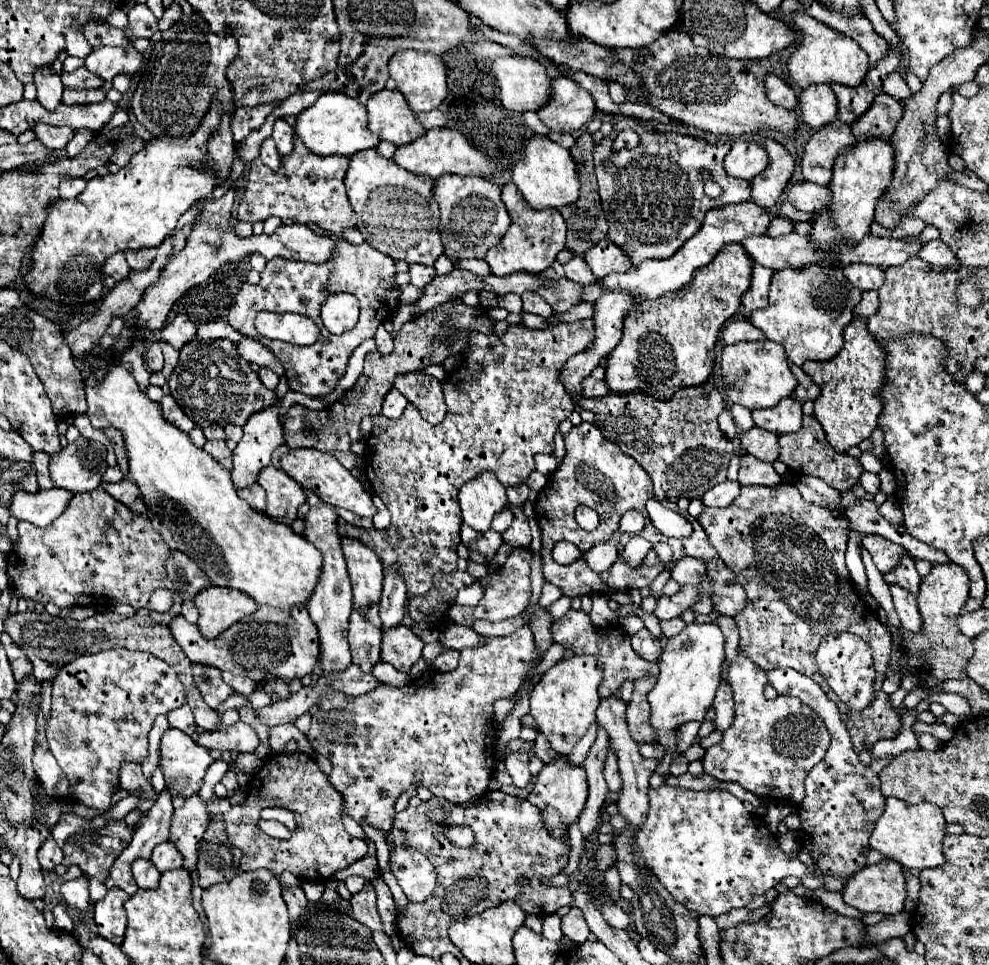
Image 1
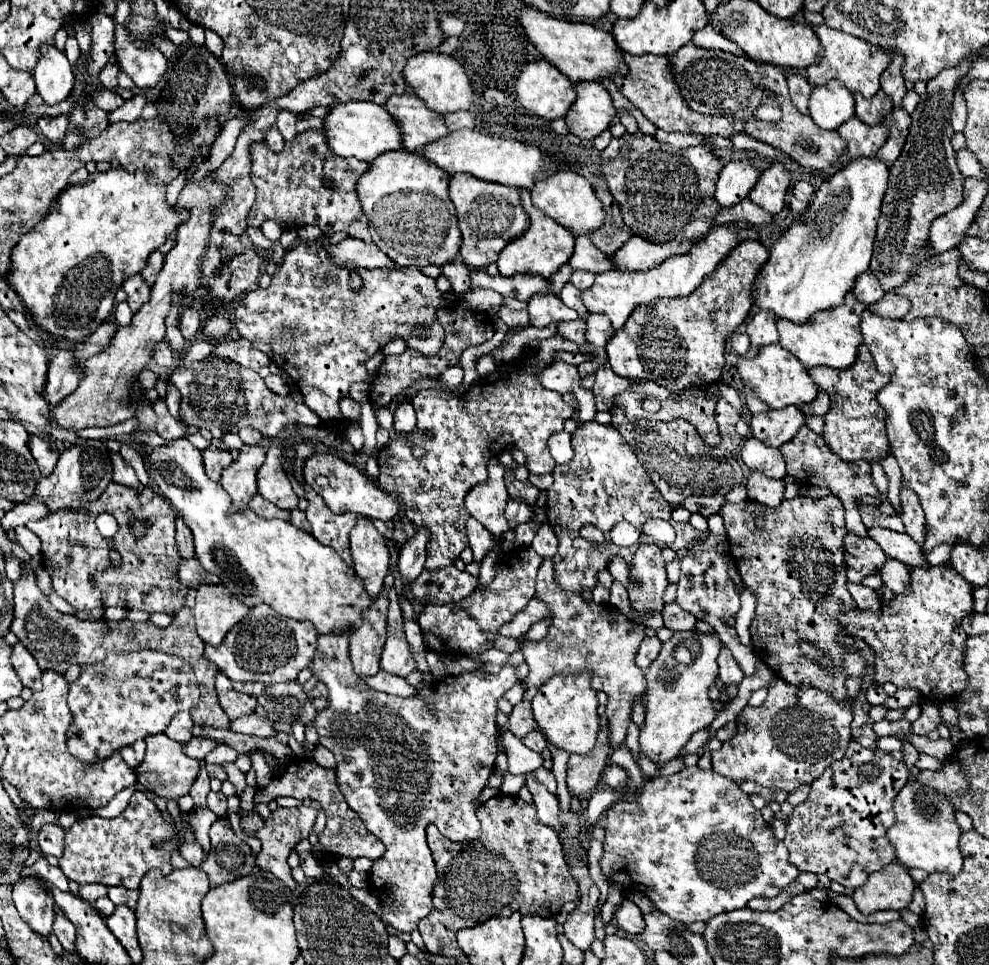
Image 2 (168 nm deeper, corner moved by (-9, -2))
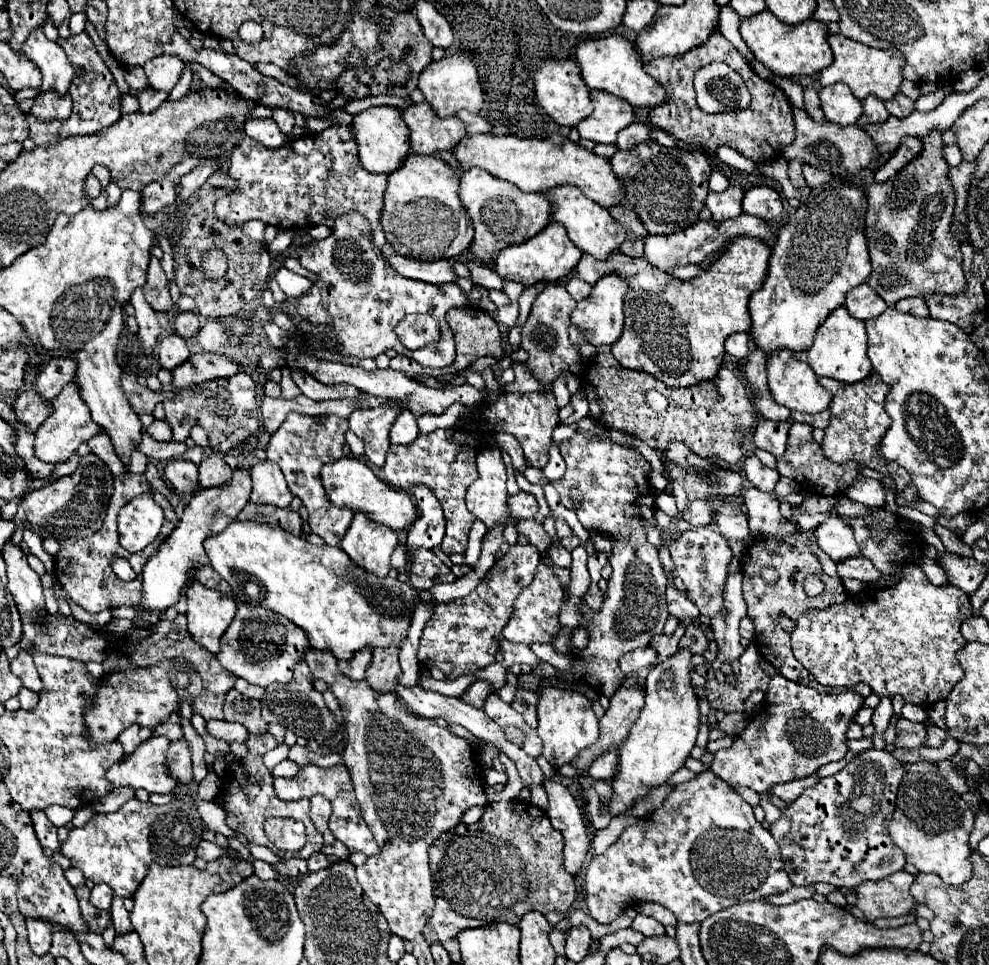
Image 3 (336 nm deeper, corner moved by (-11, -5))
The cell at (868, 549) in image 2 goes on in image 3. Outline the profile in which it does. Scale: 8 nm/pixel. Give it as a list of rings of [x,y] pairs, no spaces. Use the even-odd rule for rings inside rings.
[[[831,517],[831,519],[823,521],[821,525],[817,525],[815,535],[817,535],[819,547],[835,563],[841,563],[851,557],[859,557],[859,543],[855,541],[853,529],[845,521]]]

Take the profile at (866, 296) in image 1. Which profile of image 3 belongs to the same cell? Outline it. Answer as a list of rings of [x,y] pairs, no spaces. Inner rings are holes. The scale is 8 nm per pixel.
[[[909,297],[909,299],[897,301],[893,307],[895,309],[901,309],[901,313],[911,313],[915,317],[929,317],[927,305],[925,305],[923,297]]]

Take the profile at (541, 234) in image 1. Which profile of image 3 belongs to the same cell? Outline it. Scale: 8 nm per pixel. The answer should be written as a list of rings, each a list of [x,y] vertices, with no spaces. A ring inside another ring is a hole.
[[[551,221],[543,231],[539,231],[531,239],[503,249],[503,253],[499,253],[495,259],[495,271],[507,281],[517,281],[529,287],[537,281],[553,283],[567,277],[575,269],[579,259],[581,259],[581,251],[575,249],[575,245],[571,245],[563,225]]]

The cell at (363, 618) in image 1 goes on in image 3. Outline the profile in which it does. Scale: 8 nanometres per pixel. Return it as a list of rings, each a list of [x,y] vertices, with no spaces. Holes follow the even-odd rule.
[[[365,647],[353,655],[353,659],[341,659],[339,669],[349,679],[365,679],[365,673],[371,663],[371,647]]]

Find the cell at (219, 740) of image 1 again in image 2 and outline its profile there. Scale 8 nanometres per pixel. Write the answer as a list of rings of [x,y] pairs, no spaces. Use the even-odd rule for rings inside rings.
[[[195,736],[195,738],[191,738],[189,742],[183,744],[183,752],[185,752],[189,758],[203,760],[215,746],[217,746],[215,740],[211,740],[211,738],[203,738],[203,736]]]

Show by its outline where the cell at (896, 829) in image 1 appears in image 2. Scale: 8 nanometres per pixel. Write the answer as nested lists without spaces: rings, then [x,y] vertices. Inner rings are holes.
[[[907,782],[895,796],[895,824],[887,830],[887,838],[897,850],[897,860],[907,868],[921,868],[925,872],[959,874],[963,868],[963,854],[959,848],[961,828],[955,822],[951,800],[931,786]]]

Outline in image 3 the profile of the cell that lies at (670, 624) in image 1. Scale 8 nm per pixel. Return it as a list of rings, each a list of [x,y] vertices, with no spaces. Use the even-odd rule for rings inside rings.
[[[669,575],[669,585],[667,585],[667,605],[669,605],[669,613],[681,621],[685,619],[697,619],[699,617],[699,611],[697,607],[685,597],[685,593],[677,591],[675,585],[673,585],[673,575]]]

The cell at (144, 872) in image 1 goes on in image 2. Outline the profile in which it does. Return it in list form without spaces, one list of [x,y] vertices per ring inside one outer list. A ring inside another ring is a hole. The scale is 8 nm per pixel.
[[[135,792],[127,804],[127,808],[117,816],[117,818],[105,819],[99,816],[85,816],[79,818],[69,830],[65,830],[65,850],[63,856],[59,858],[59,868],[65,872],[69,880],[75,880],[77,884],[89,884],[89,882],[99,882],[105,886],[123,886],[129,890],[137,890],[141,878],[145,876],[147,870],[159,868],[163,874],[171,874],[171,854],[181,846],[183,834],[177,826],[175,820],[165,820],[159,808],[155,806],[153,800],[149,800],[143,792]]]

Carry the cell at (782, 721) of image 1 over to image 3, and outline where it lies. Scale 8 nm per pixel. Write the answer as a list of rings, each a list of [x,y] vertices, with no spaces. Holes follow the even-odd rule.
[[[775,675],[765,693],[765,709],[747,723],[729,749],[715,753],[711,771],[729,785],[749,787],[757,793],[765,793],[777,783],[809,777],[819,767],[841,761],[847,755],[845,733],[855,713],[863,707],[863,701],[865,699],[855,691],[845,691],[841,695],[819,693]]]

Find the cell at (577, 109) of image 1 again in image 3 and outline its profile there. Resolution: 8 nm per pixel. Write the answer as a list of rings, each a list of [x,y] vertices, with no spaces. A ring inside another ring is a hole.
[[[591,91],[591,101],[595,109],[577,125],[579,135],[593,143],[615,143],[617,133],[633,123],[633,107],[603,91]]]

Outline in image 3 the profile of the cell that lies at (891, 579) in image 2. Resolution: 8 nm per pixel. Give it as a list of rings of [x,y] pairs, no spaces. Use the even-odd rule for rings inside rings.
[[[851,557],[843,563],[837,563],[837,571],[839,571],[839,577],[841,579],[847,579],[847,577],[855,577],[855,579],[861,579],[861,581],[877,581],[881,579],[881,571],[875,569],[875,565],[871,565],[871,561],[867,561],[865,557]]]

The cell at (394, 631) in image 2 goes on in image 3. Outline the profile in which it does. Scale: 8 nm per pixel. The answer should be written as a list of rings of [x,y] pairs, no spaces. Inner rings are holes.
[[[393,645],[373,649],[373,661],[365,681],[377,691],[393,691],[393,683],[399,681],[399,649]]]

